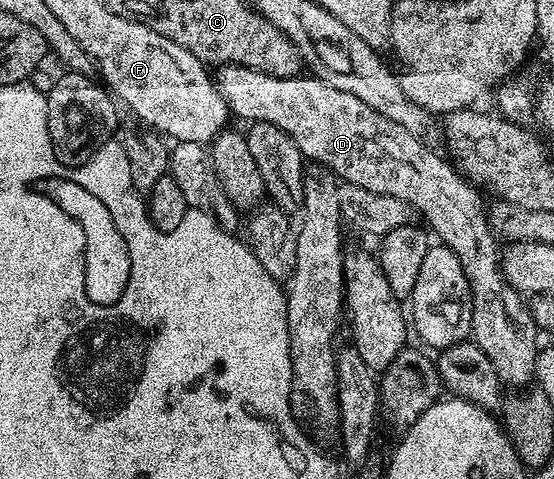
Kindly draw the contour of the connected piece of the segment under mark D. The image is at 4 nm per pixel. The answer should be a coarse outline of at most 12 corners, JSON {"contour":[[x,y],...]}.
{"contour":[[222,65],[233,118],[402,199],[458,255],[501,386],[536,372],[532,311],[481,190],[406,127],[311,75]]}

